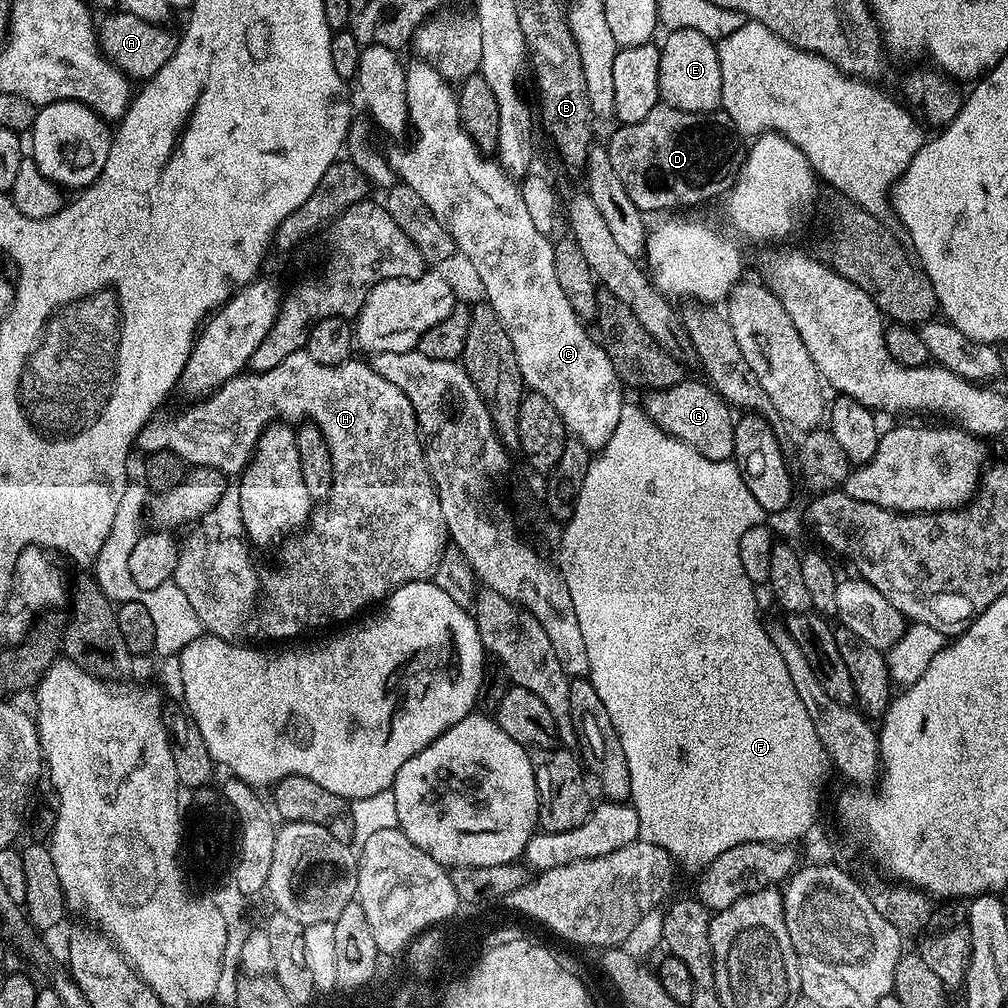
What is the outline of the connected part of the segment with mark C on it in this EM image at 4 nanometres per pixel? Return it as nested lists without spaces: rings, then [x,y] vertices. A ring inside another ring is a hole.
[[[427,62],[409,63],[406,68],[406,98],[408,99],[408,119],[410,121],[411,131],[416,131],[416,141],[413,142],[412,148],[408,148],[400,157],[395,158],[394,167],[397,177],[403,183],[409,184],[414,191],[422,197],[422,202],[426,202],[426,206],[430,206],[430,210],[434,214],[434,218],[438,218],[438,222],[444,224],[444,229],[452,236],[452,241],[456,244],[457,249],[466,259],[472,263],[472,268],[476,271],[478,279],[484,283],[483,299],[494,310],[494,314],[498,314],[498,318],[502,322],[502,326],[506,330],[506,334],[510,334],[510,342],[514,342],[514,354],[518,358],[518,370],[522,370],[522,378],[525,385],[531,391],[542,394],[542,398],[547,398],[550,406],[554,406],[554,410],[558,410],[558,414],[562,418],[567,435],[569,437],[582,441],[589,450],[599,450],[606,446],[606,442],[610,442],[610,434],[614,434],[614,426],[618,426],[618,418],[622,418],[622,410],[626,406],[624,400],[625,385],[621,384],[618,374],[614,370],[614,362],[610,362],[610,358],[606,354],[603,343],[595,335],[591,336],[587,332],[585,321],[574,314],[574,310],[570,306],[570,302],[566,302],[566,294],[562,294],[562,286],[558,286],[558,277],[554,274],[554,254],[552,253],[553,241],[547,240],[543,236],[545,234],[542,228],[533,223],[530,218],[529,211],[523,201],[520,189],[513,177],[509,176],[495,159],[489,158],[481,153],[475,142],[468,136],[467,131],[460,123],[459,102],[457,93],[454,91],[453,85],[445,80],[439,70]]]

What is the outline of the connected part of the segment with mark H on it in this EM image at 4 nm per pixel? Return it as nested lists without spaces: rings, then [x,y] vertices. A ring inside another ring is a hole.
[[[305,350],[287,356],[278,362],[274,370],[265,372],[245,371],[239,376],[230,378],[223,386],[210,396],[203,397],[193,408],[185,410],[181,416],[171,420],[165,414],[157,415],[149,420],[138,434],[135,447],[145,454],[170,450],[181,457],[185,465],[197,468],[215,468],[225,474],[239,474],[252,460],[252,452],[260,433],[273,422],[304,422],[317,424],[330,446],[330,454],[334,458],[334,481],[336,486],[344,482],[352,482],[354,474],[364,474],[364,466],[376,464],[374,460],[390,462],[388,456],[394,452],[410,450],[410,418],[416,418],[410,406],[410,398],[394,386],[394,382],[386,382],[382,374],[372,369],[371,363],[351,358],[340,365],[323,365],[311,358]]]

